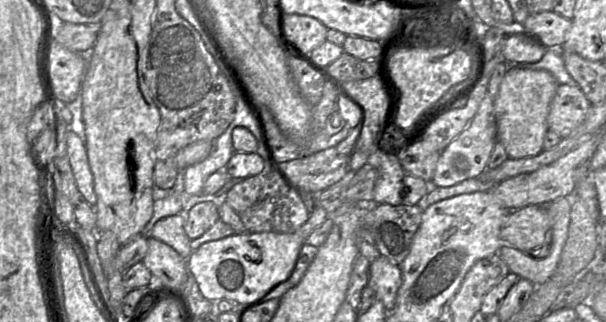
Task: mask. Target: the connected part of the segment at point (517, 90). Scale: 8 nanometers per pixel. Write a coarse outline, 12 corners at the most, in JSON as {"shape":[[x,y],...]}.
{"shape":[[509,66],[494,98],[510,159],[543,150],[558,86],[546,70]]}

